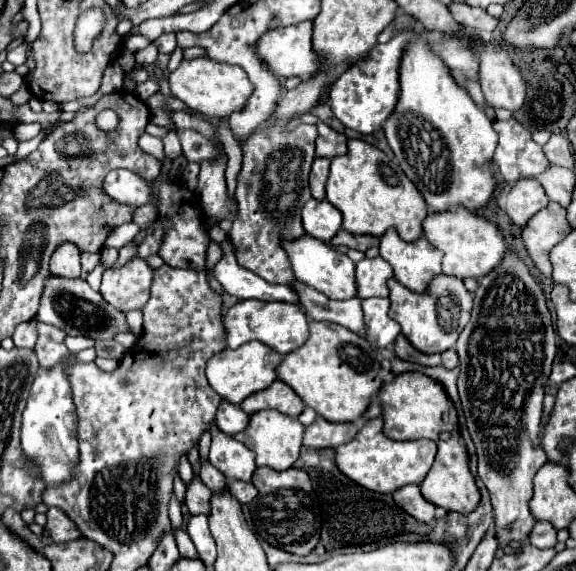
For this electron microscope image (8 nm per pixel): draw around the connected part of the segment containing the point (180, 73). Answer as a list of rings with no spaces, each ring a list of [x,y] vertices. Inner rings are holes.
[[[207,55],[195,57],[195,59],[183,59],[179,67],[169,75],[169,87],[171,87],[171,93],[177,99],[181,99],[189,109],[209,119],[229,117],[233,111],[239,111],[247,103],[249,95],[253,93],[253,85],[241,67],[229,65],[229,63],[227,65],[217,63]]]

